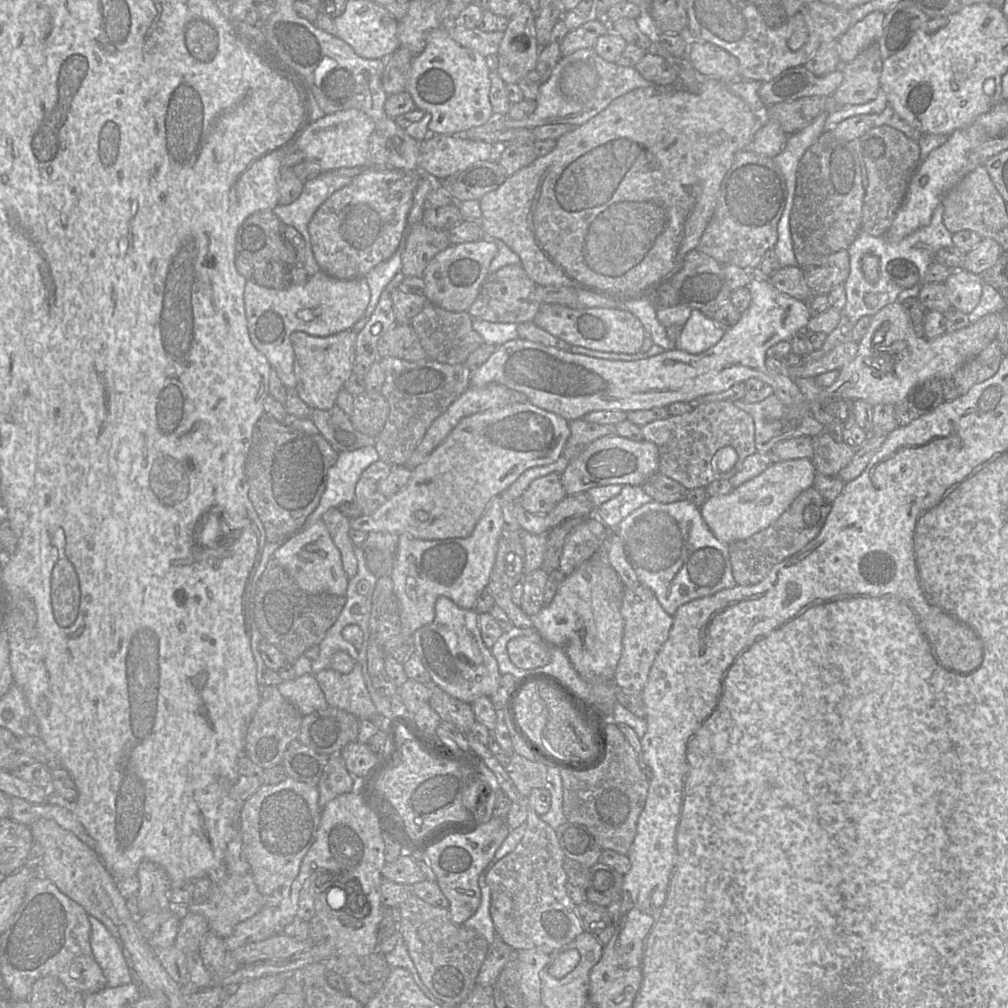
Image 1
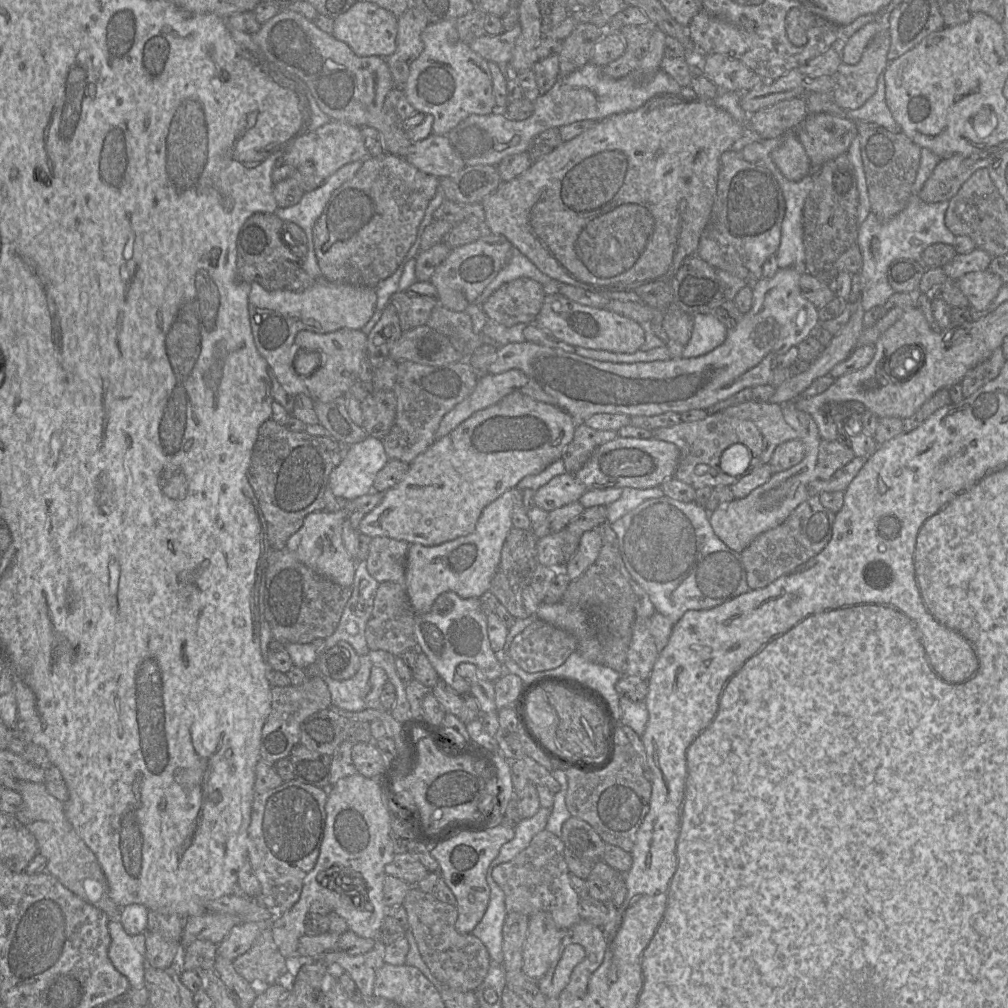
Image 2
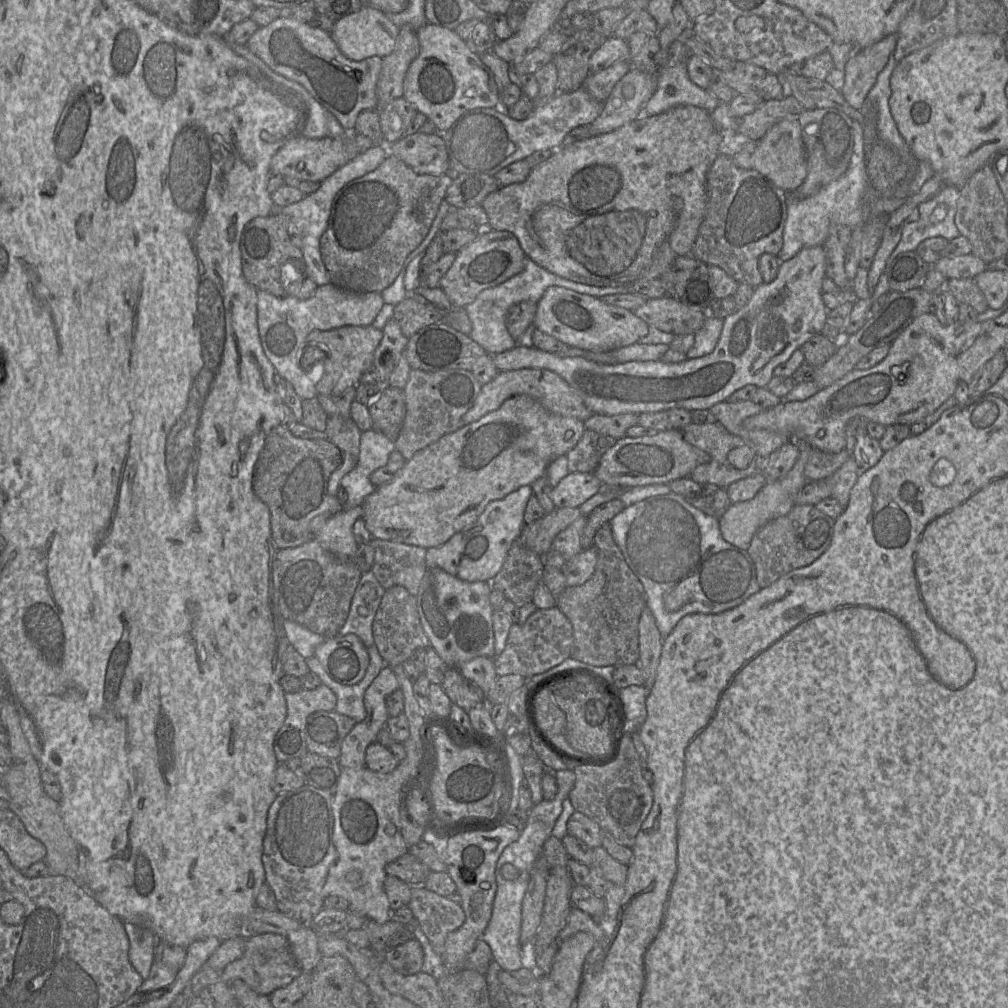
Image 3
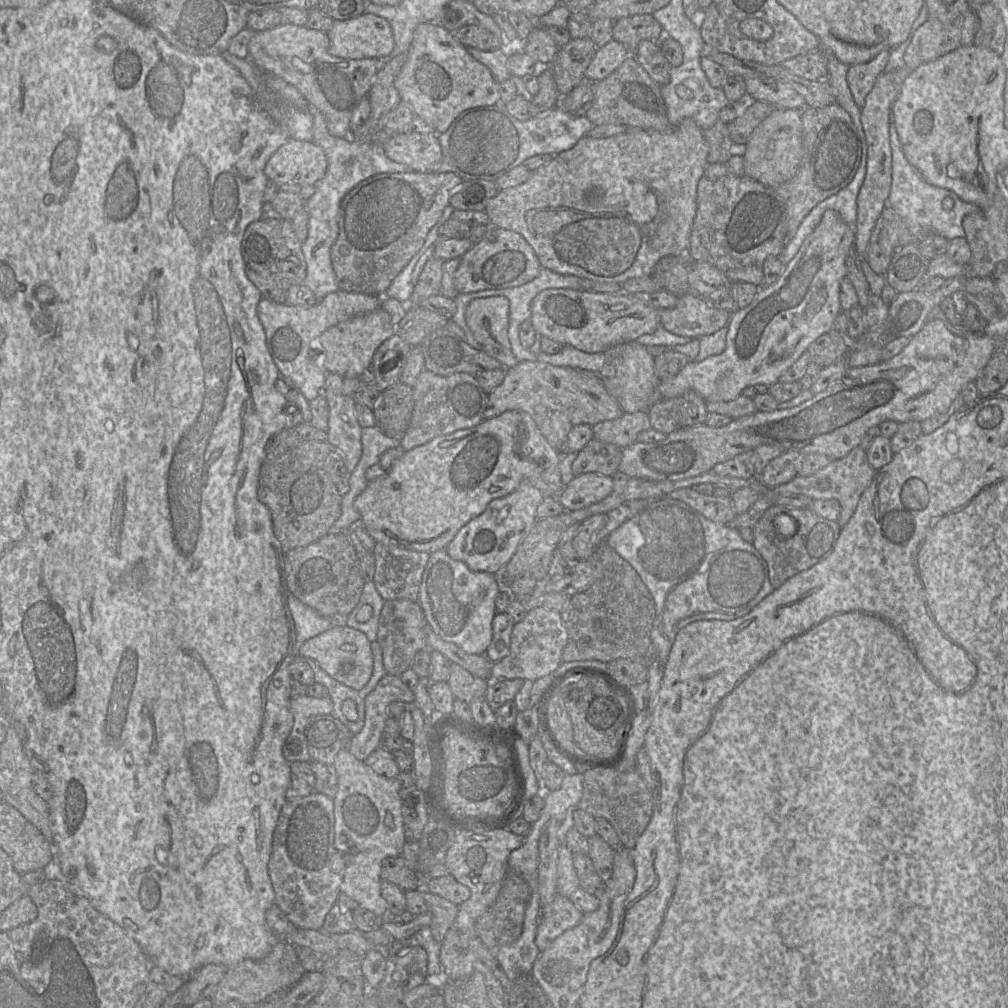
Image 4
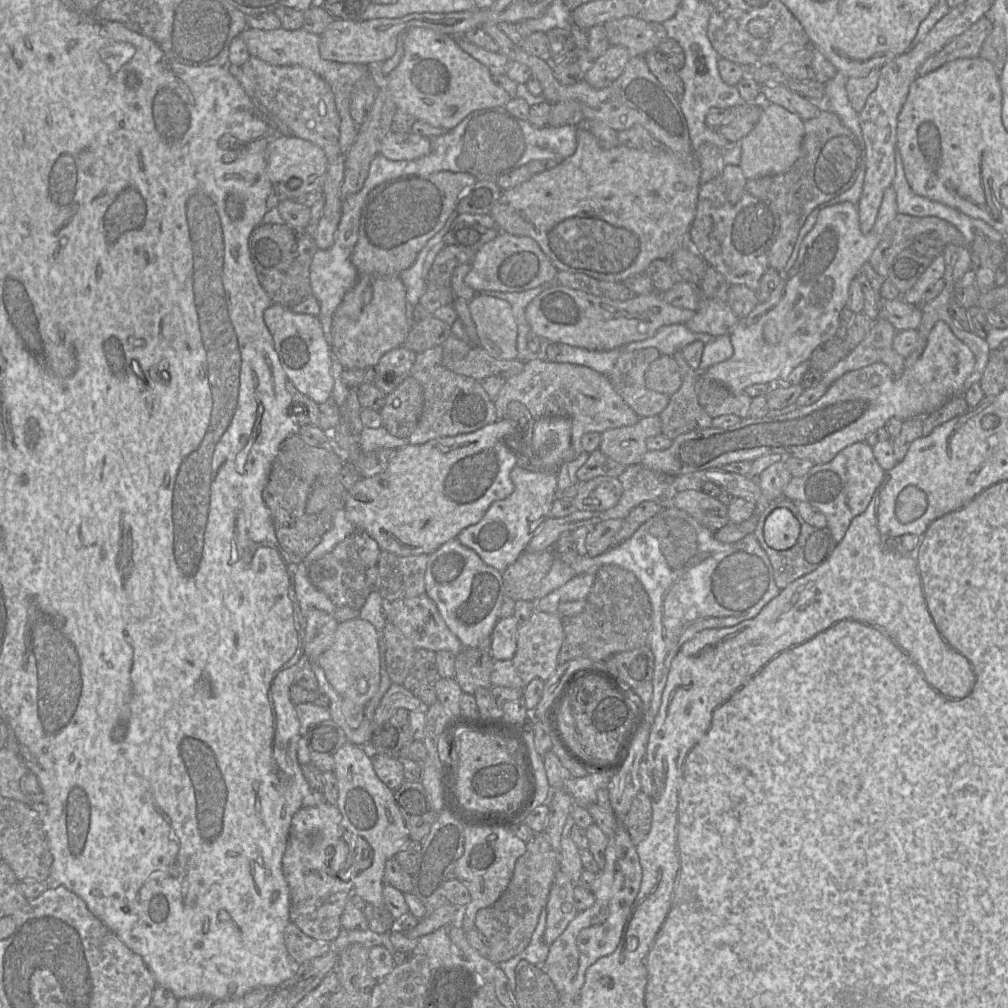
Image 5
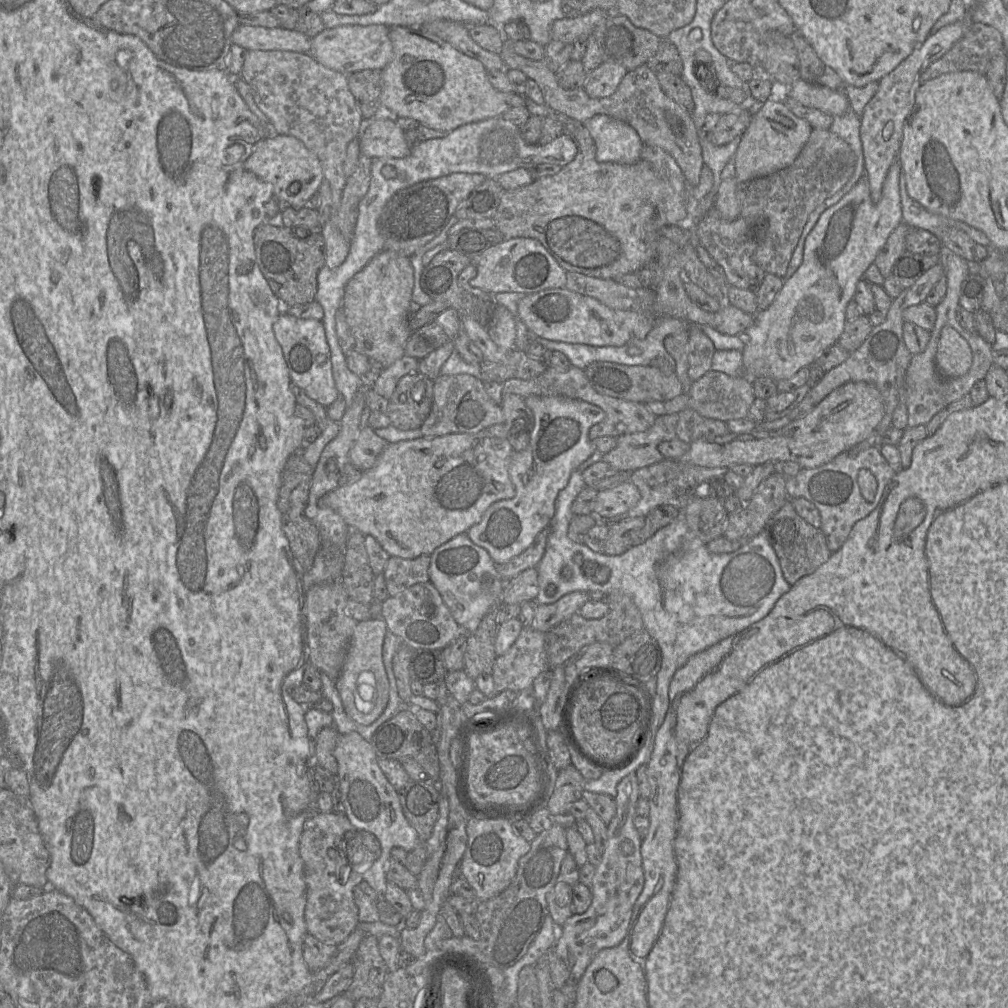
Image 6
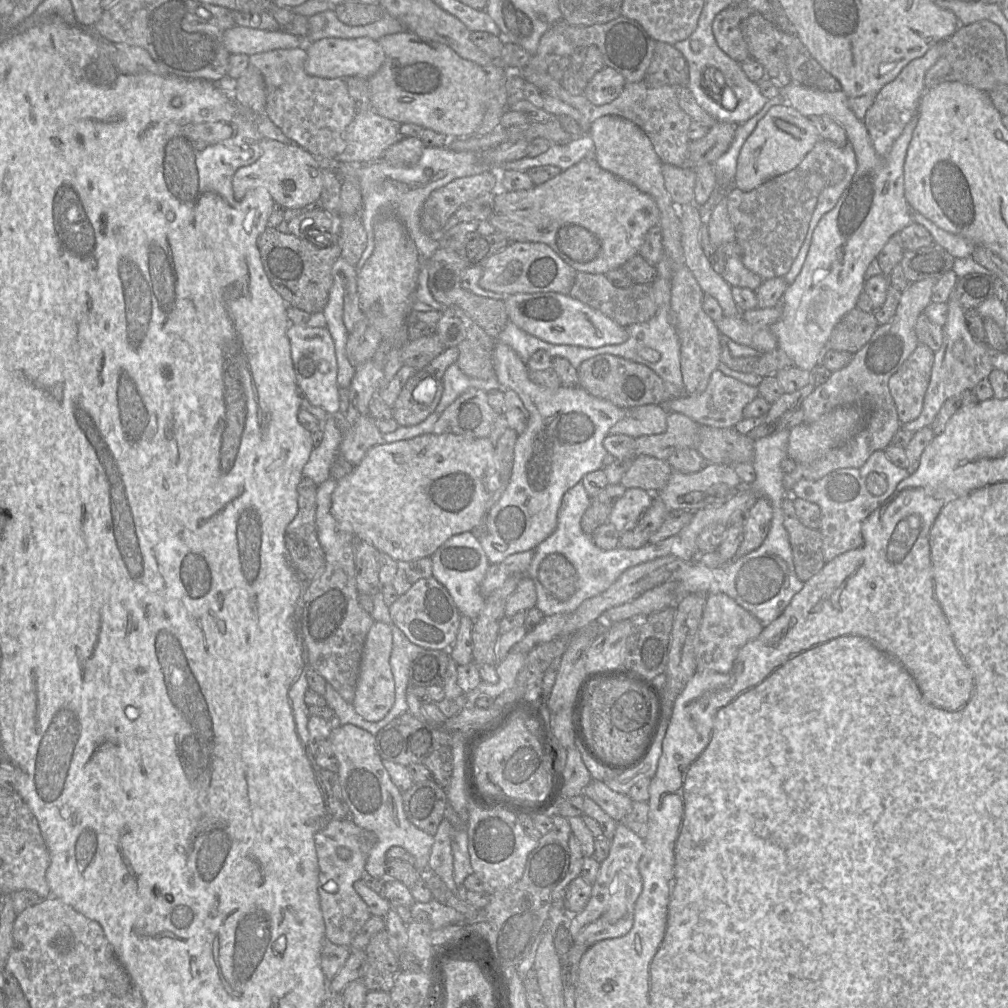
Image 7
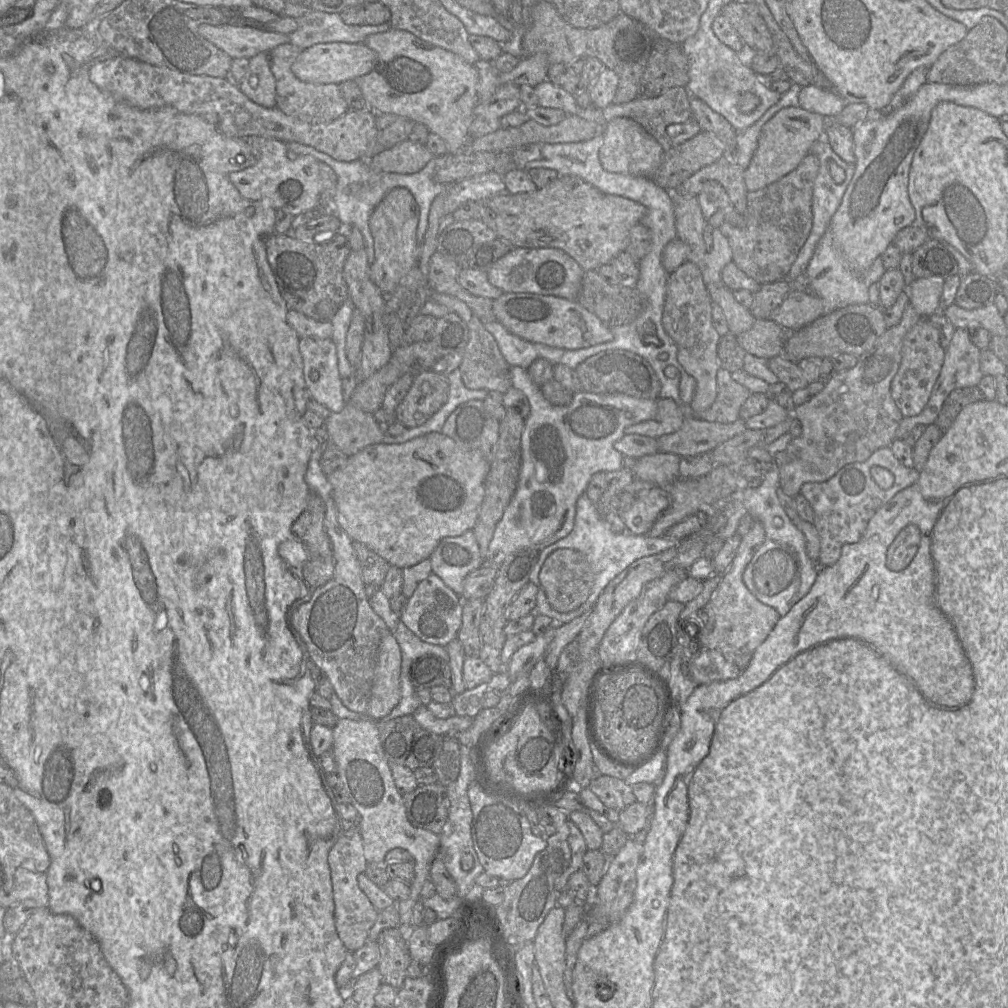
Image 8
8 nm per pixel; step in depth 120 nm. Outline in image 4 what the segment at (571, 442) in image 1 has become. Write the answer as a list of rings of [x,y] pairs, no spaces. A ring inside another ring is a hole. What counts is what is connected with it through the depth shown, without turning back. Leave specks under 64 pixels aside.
[[[593,438],[577,453],[572,463],[574,476],[597,473],[613,477],[622,460],[622,448]]]

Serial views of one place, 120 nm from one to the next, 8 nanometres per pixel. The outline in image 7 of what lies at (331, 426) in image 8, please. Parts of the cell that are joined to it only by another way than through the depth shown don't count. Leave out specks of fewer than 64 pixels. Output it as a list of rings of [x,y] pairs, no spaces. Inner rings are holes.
[[[363,415],[343,430],[338,454],[357,466],[370,448],[382,443],[385,442],[376,419]]]

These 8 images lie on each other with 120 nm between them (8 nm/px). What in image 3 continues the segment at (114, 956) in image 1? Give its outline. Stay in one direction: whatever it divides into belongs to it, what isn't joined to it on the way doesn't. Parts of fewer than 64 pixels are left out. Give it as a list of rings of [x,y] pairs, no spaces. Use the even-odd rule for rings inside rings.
[[[123,922],[130,941],[129,961],[134,969],[146,980],[154,962],[158,937],[149,929]]]

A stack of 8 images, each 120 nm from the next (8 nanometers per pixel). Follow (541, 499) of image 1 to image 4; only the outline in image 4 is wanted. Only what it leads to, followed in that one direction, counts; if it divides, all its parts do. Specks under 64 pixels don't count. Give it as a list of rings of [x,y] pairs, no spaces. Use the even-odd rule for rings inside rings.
[[[597,473],[575,476],[560,492],[559,502],[565,511],[580,510],[596,504],[613,490],[613,477]]]

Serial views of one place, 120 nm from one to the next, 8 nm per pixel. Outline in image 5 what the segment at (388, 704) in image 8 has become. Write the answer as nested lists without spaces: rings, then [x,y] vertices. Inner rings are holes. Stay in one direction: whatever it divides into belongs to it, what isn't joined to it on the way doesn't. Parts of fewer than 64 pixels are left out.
[[[356,618],[339,623],[332,645],[316,658],[331,686],[343,697],[341,711],[347,724],[357,729],[364,718],[364,707],[380,685],[378,634],[368,621]]]

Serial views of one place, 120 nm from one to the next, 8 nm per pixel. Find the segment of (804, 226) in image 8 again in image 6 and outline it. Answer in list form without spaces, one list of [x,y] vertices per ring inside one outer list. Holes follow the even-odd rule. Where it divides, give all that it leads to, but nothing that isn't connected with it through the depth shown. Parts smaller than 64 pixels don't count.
[[[812,129],[807,143],[791,166],[738,185],[736,195],[740,204],[740,217],[766,217],[769,223],[766,236],[754,253],[755,263],[766,274],[774,274],[780,278],[785,277],[810,213],[848,182],[854,173],[855,165],[856,156],[843,139],[830,130]]]

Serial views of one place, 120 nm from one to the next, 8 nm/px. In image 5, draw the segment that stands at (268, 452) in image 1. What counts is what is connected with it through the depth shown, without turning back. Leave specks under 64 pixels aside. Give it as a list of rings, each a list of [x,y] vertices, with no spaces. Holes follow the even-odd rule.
[[[299,433],[288,436],[279,446],[262,497],[270,510],[278,542],[294,564],[303,562],[332,527],[336,511],[344,509],[347,490],[339,481],[343,465],[344,456],[339,451],[327,445],[311,445]],[[316,483],[330,489],[330,500],[320,513],[308,514],[306,504]]]

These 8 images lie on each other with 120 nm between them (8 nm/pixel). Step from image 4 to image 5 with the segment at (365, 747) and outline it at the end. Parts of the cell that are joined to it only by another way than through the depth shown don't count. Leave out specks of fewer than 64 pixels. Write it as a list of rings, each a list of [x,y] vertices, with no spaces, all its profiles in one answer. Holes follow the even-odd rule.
[[[392,683],[374,712],[372,734],[377,727],[389,720],[399,708],[426,713],[429,706],[418,696],[409,692],[402,684]]]

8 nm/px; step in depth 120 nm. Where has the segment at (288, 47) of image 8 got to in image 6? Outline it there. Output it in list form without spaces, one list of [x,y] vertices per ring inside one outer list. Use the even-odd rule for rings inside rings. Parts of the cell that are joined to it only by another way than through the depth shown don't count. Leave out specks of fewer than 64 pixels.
[[[249,50],[241,70],[241,77],[250,87],[259,109],[267,116],[272,132],[294,136],[316,154],[323,169],[324,179],[331,187],[332,215],[336,214],[346,183],[343,164],[347,146],[359,137],[365,124],[349,89],[347,75],[323,66],[310,53]]]

